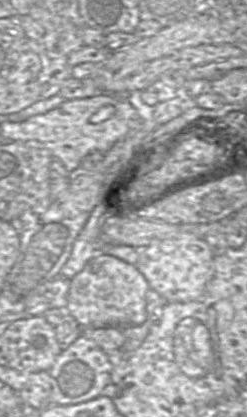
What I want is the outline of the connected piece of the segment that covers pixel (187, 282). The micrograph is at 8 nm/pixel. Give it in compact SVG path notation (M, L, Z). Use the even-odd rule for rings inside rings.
M190 233L153 240L139 249L137 269L147 280L150 288L158 292L167 302L191 302L200 299L206 292L213 275L214 254L208 243Z

